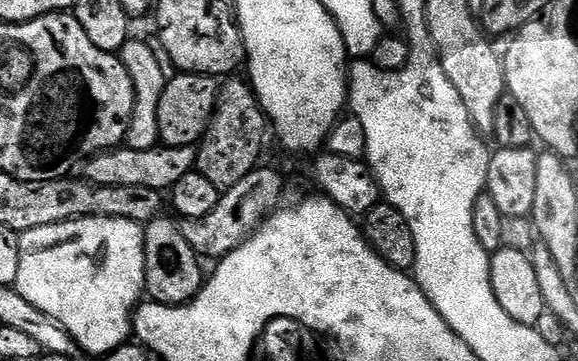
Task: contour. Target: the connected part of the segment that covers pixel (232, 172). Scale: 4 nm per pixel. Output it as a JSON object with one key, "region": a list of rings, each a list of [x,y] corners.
{"region":[[[228,77],[219,84],[216,92],[216,108],[212,114],[212,120],[208,122],[208,129],[204,133],[196,147],[195,170],[202,173],[202,177],[207,177],[221,193],[229,191],[246,173],[256,170],[261,162],[260,154],[264,151],[264,127],[266,131],[266,116],[260,107],[260,102],[256,99],[256,92],[253,91],[251,82],[247,78]]]}

